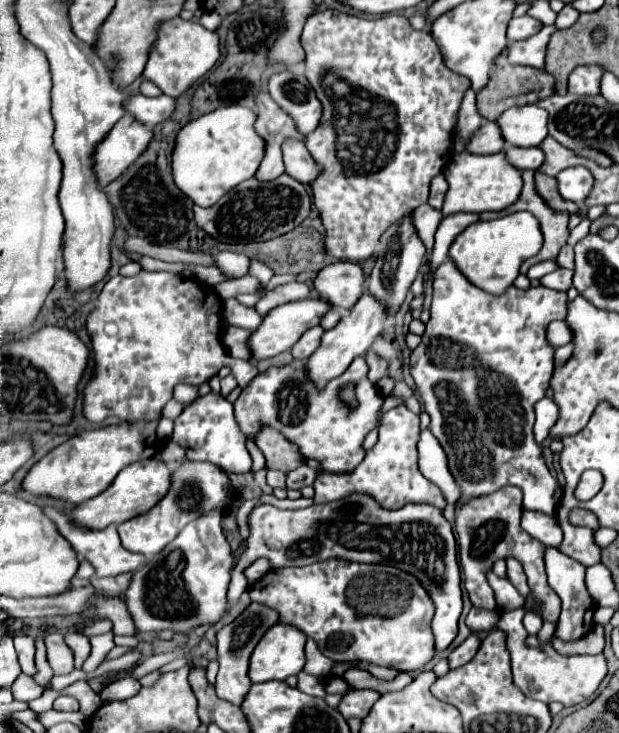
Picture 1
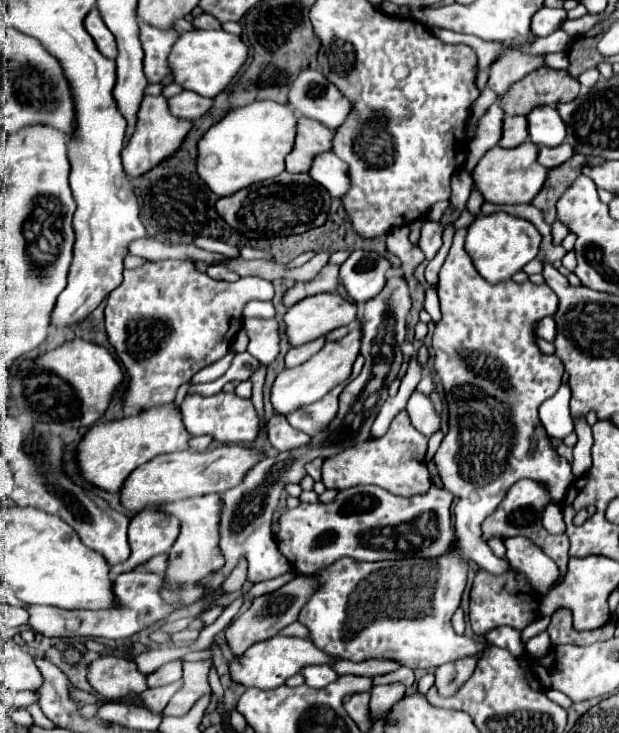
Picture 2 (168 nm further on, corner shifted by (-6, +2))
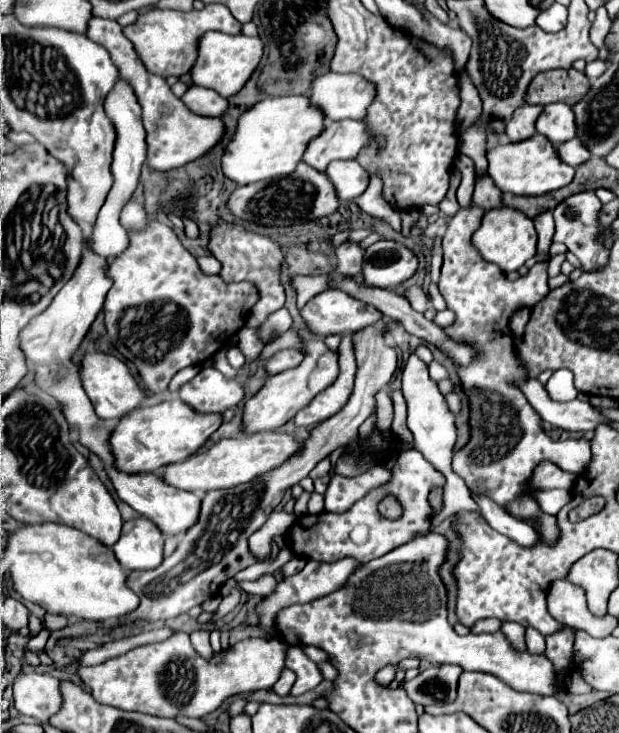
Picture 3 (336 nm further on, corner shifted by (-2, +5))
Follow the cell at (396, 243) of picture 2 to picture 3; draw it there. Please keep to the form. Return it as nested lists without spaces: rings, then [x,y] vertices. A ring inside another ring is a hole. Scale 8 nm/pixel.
[[[416,286],[408,288],[404,291],[404,295],[414,310],[424,313],[428,309],[429,296],[422,288]]]

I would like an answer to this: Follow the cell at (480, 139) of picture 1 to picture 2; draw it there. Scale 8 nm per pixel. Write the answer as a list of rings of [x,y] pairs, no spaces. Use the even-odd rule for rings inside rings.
[[[507,116],[505,122],[503,122],[503,136],[501,136],[501,142],[499,146],[503,148],[515,148],[519,144],[523,144],[527,140],[527,122],[525,122],[527,116]]]

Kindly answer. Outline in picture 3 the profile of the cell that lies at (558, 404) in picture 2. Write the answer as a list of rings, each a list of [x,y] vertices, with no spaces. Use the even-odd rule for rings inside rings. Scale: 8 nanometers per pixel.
[[[557,369],[547,381],[545,389],[553,401],[571,401],[577,397],[577,389],[573,387],[573,373],[569,369]]]

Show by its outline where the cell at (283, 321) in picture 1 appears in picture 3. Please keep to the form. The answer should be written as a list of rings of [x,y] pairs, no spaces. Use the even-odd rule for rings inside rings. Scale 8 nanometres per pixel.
[[[333,289],[309,299],[299,313],[309,333],[319,337],[333,333],[347,335],[381,319],[381,313],[375,307]]]

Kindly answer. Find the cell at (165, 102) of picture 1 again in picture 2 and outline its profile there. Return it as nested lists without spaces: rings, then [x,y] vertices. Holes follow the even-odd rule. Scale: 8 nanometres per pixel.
[[[183,90],[175,98],[169,100],[169,110],[177,118],[187,118],[187,120],[197,120],[203,114],[209,112],[213,104],[213,98],[203,98],[191,90]]]

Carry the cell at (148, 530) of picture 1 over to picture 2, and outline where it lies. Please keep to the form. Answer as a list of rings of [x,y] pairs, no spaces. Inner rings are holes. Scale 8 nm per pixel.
[[[153,508],[141,510],[129,522],[131,556],[127,558],[127,562],[112,566],[109,575],[116,578],[122,573],[135,570],[137,566],[143,566],[157,554],[169,552],[169,548],[177,540],[177,534],[179,534],[177,518],[163,512],[155,512]]]

